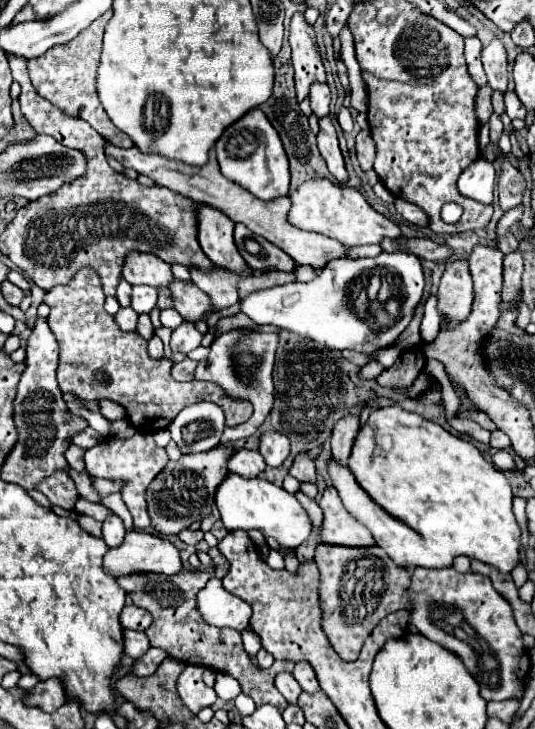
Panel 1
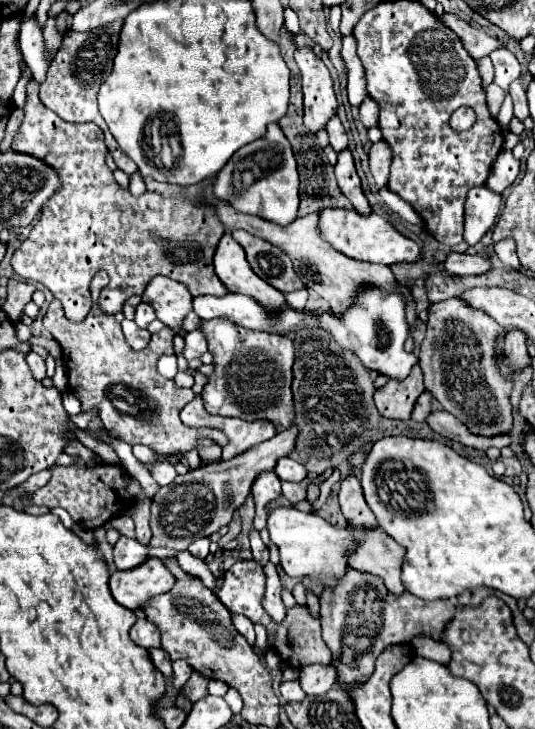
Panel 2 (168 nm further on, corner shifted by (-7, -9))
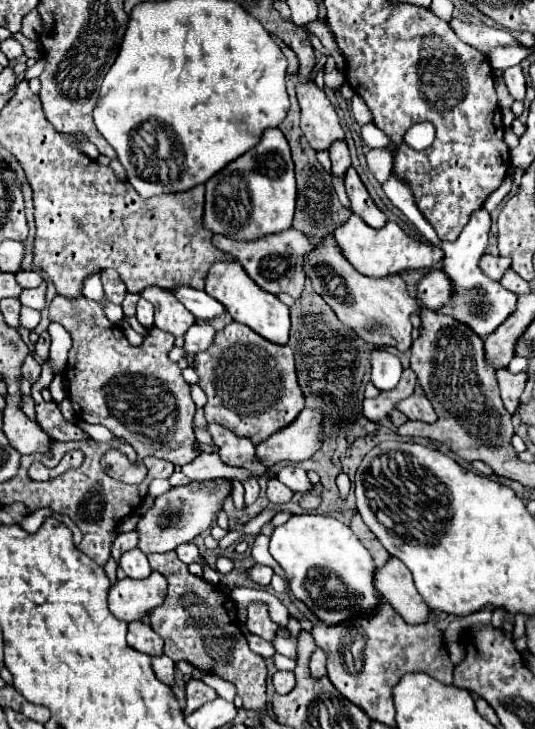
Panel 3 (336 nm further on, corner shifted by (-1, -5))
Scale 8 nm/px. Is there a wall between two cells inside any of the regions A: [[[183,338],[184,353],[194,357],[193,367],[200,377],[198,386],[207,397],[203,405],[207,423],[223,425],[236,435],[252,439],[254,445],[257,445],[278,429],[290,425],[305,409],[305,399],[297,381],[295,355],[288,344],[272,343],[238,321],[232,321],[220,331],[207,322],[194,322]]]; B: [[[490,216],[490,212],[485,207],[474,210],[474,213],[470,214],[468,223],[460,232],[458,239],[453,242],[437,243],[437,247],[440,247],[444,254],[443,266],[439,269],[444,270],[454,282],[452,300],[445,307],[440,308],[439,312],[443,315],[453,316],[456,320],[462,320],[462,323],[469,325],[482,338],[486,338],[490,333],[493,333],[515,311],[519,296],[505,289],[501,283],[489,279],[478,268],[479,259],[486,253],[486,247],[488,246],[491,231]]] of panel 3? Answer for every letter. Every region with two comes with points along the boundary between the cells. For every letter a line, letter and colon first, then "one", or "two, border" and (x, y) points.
A: two, border (217, 331), (209, 345), (193, 356)
B: one

